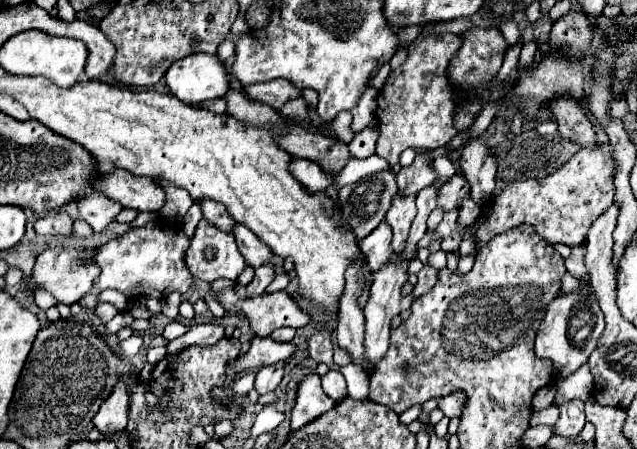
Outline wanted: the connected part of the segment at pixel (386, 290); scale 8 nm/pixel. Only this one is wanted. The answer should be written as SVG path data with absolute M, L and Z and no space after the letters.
M407 261L383 265L373 275L373 285L369 289L369 301L365 305L365 319L367 319L367 329L365 329L365 357L369 359L371 367L375 367L377 361L383 359L385 353L387 353L389 333L391 333L391 319L395 315L399 315L401 311L409 309L411 303L415 301L413 295L407 295L407 297L401 295L401 287L403 287L403 283L407 283L407 265L409 265Z

